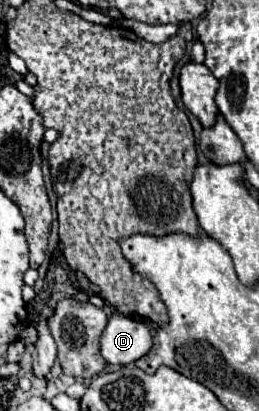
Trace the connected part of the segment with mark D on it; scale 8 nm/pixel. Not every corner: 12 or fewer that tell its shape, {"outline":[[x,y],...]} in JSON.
{"outline":[[115,314],[101,336],[107,364],[131,364],[151,348],[149,328]]}

